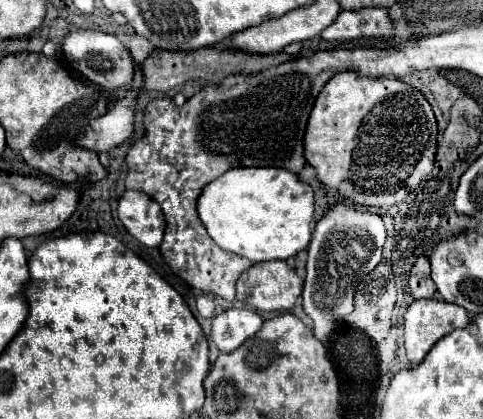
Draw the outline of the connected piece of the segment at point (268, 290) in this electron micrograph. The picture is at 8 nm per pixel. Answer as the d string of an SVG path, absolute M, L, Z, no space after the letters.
M266 261L254 263L248 271L244 271L236 283L236 299L248 309L257 312L283 312L292 309L298 295L302 293L304 281L296 275L294 269L286 265L286 261Z

